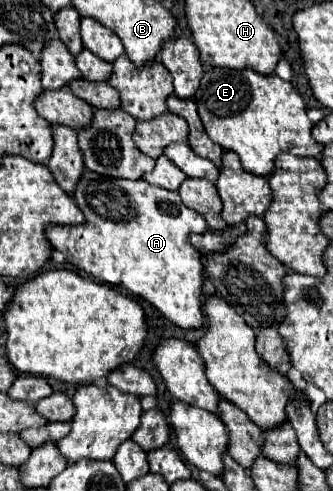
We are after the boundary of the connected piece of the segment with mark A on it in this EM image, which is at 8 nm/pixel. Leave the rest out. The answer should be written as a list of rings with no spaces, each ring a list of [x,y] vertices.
[[[85,171],[73,195],[87,223],[47,227],[51,245],[65,253],[77,269],[93,275],[99,283],[131,291],[149,301],[181,329],[199,329],[205,323],[201,291],[205,269],[201,253],[189,243],[189,235],[205,233],[205,217],[185,207],[179,193],[159,189],[147,181],[105,179]]]

